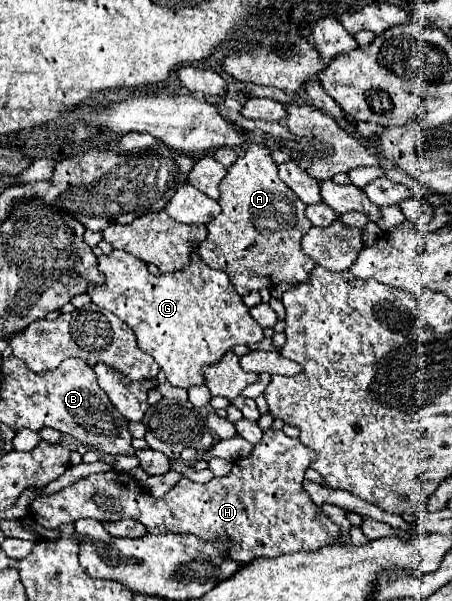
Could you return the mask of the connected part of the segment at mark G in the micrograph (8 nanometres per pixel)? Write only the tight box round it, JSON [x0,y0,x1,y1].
[87,251,263,387]

